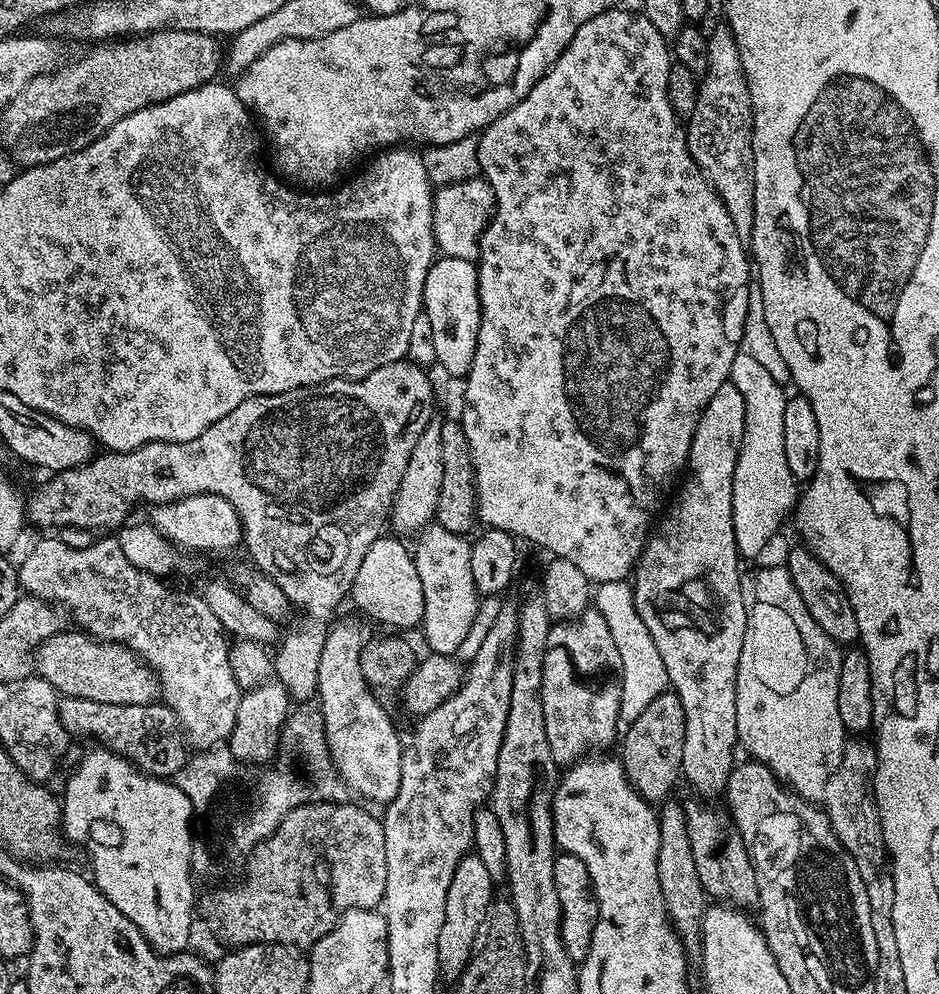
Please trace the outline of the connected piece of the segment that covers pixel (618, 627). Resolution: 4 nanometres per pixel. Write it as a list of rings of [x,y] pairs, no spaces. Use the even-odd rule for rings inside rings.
[[[628,580],[599,585],[594,592],[594,608],[605,618],[611,637],[614,638],[621,654],[620,719],[631,722],[642,714],[654,698],[658,698],[669,687],[666,666],[662,666],[662,654],[658,654],[658,646],[654,646],[654,638],[650,638],[650,630],[646,630],[646,622],[642,622],[638,614],[632,597],[632,585]]]

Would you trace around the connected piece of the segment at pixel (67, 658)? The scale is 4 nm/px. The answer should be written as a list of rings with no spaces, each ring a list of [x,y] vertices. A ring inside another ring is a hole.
[[[61,630],[46,642],[36,647],[34,672],[50,686],[56,688],[61,697],[86,698],[90,702],[110,702],[114,706],[142,706],[155,704],[160,696],[160,682],[156,673],[141,660],[139,654],[131,652],[125,644],[115,644],[112,640],[97,640],[83,630]]]

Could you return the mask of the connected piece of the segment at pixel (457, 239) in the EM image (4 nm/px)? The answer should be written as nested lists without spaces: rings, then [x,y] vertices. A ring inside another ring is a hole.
[[[480,176],[437,187],[433,193],[432,209],[432,229],[435,232],[437,249],[448,257],[477,261],[480,236],[491,219],[495,202],[493,188]]]

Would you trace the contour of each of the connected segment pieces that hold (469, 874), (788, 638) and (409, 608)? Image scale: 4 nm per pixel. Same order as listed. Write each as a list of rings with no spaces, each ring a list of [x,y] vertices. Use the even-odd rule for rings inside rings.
[[[475,854],[463,856],[458,862],[458,870],[454,870],[450,890],[446,890],[446,918],[438,934],[438,962],[445,977],[459,977],[471,960],[492,906],[494,899],[492,889],[494,883],[482,858]]]
[[[756,566],[754,568],[753,572],[749,576],[747,573],[740,582],[742,586],[742,602],[746,606],[748,616],[746,618],[746,634],[742,642],[742,654],[738,658],[738,678],[736,679],[738,744],[741,749],[745,748],[752,755],[749,757],[755,763],[765,764],[785,786],[791,788],[803,800],[820,802],[824,798],[826,782],[830,782],[830,774],[834,774],[834,770],[838,770],[838,766],[842,762],[842,754],[844,753],[846,743],[844,723],[838,715],[838,674],[840,673],[842,652],[837,644],[826,634],[826,630],[822,630],[822,626],[818,626],[818,622],[814,622],[814,618],[806,610],[806,602],[802,602],[802,594],[798,594],[798,590],[790,578],[787,567],[763,568]]]
[[[392,534],[379,536],[366,550],[362,566],[352,583],[350,600],[353,600],[366,615],[380,624],[393,624],[393,629],[412,628],[424,618],[424,599],[422,598],[422,581],[418,578],[416,561],[413,553],[404,545],[403,539]]]

